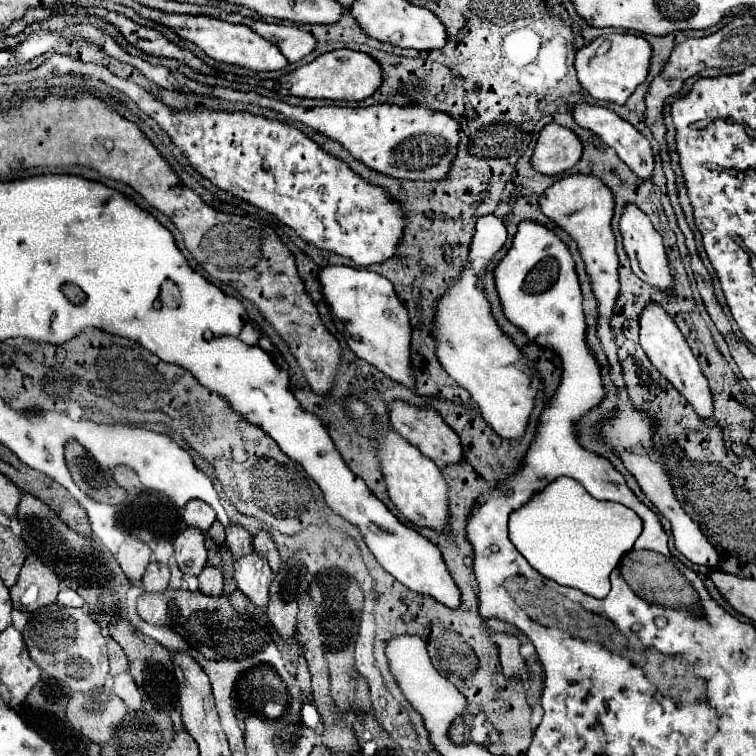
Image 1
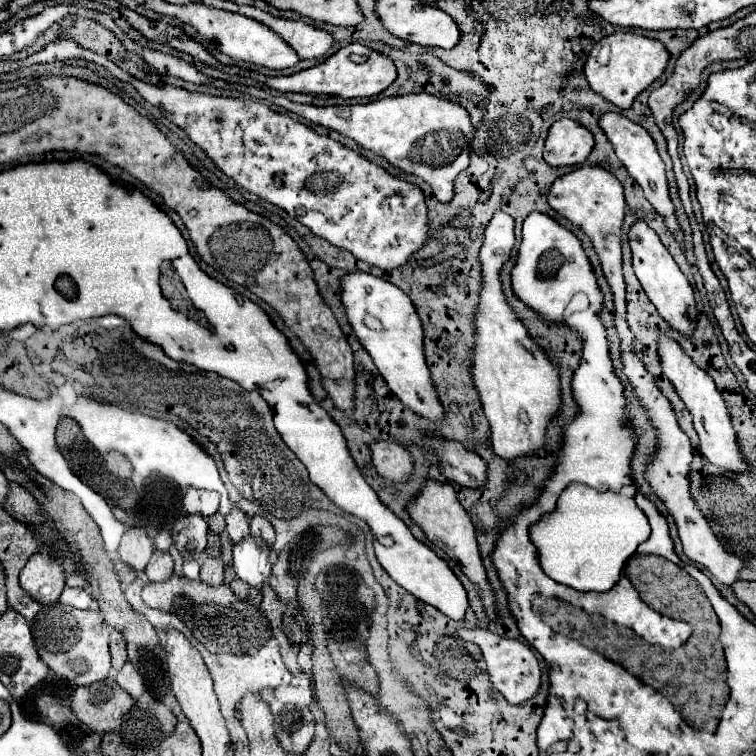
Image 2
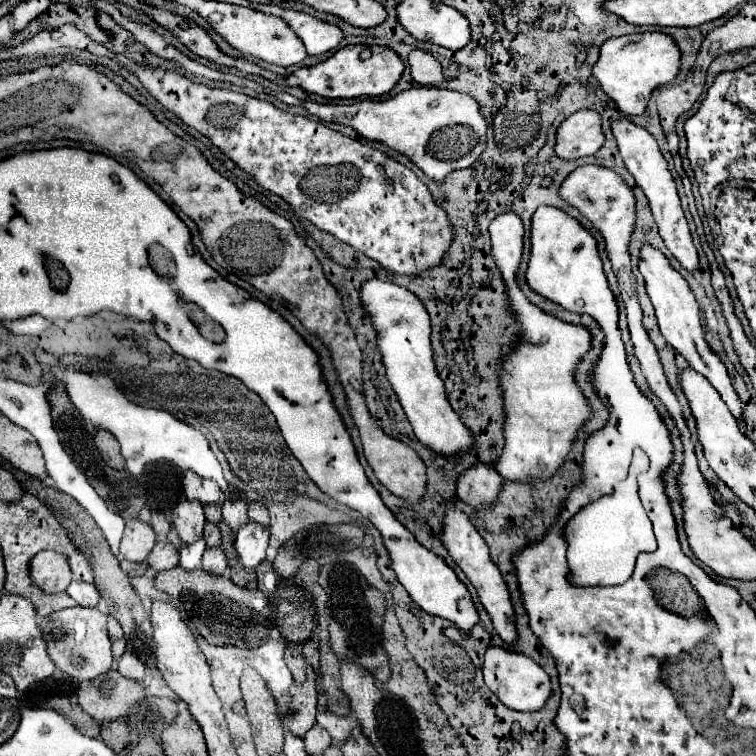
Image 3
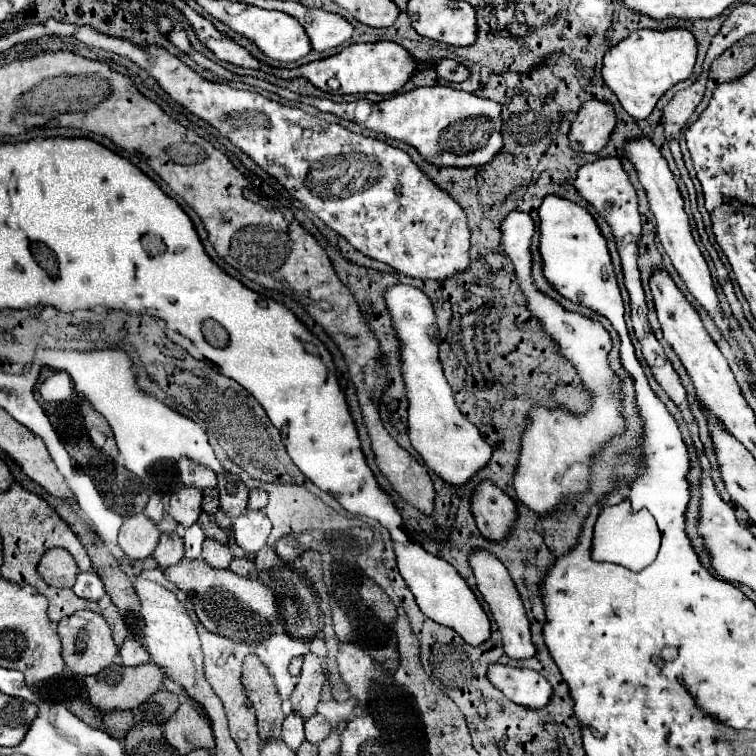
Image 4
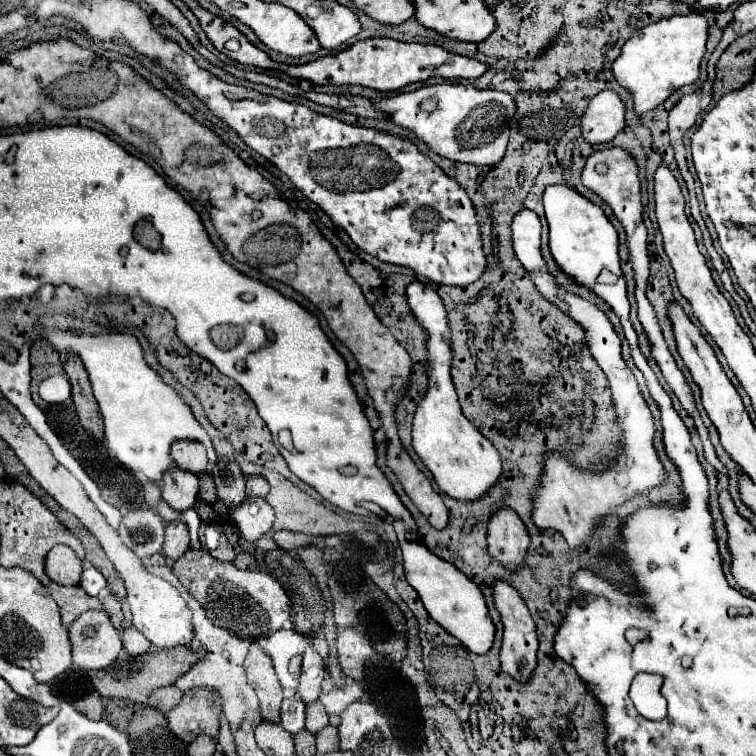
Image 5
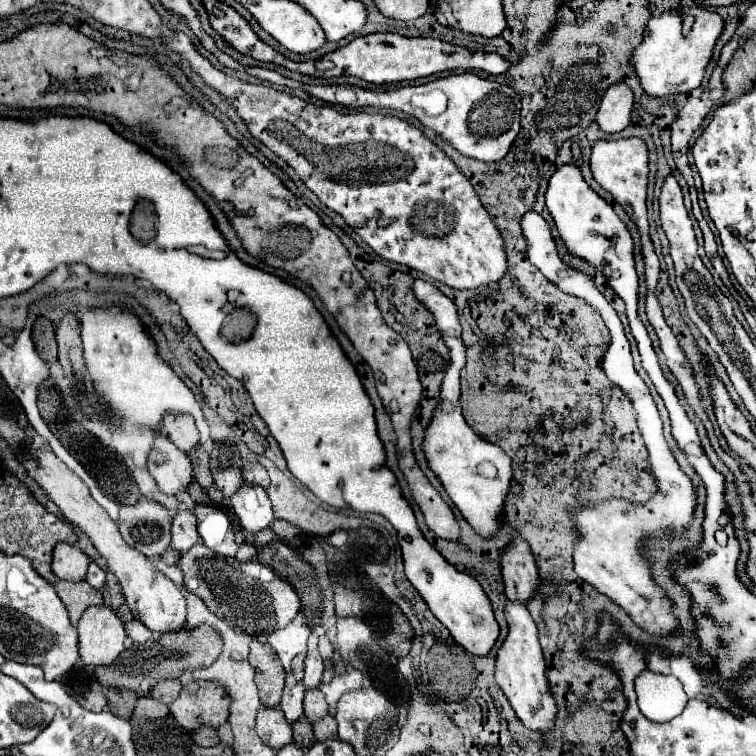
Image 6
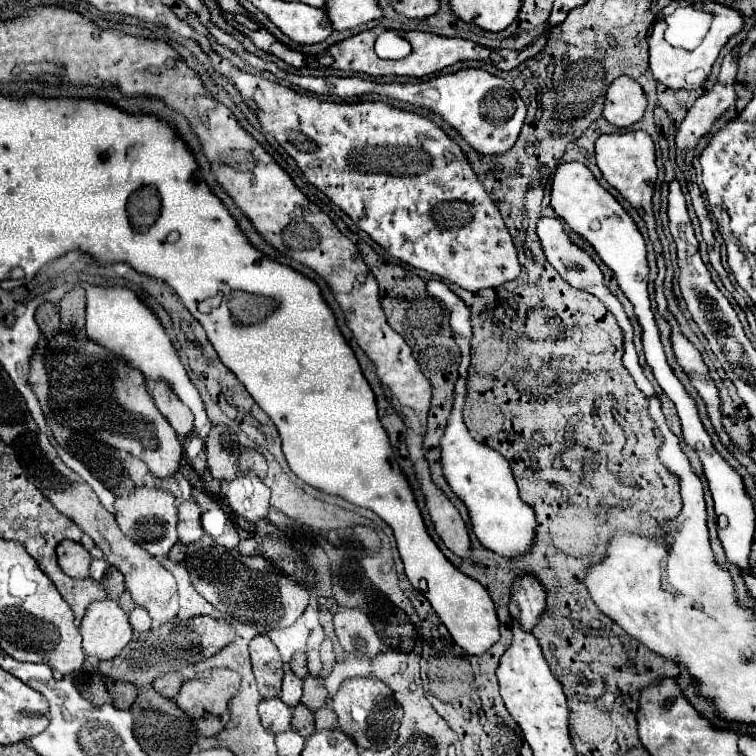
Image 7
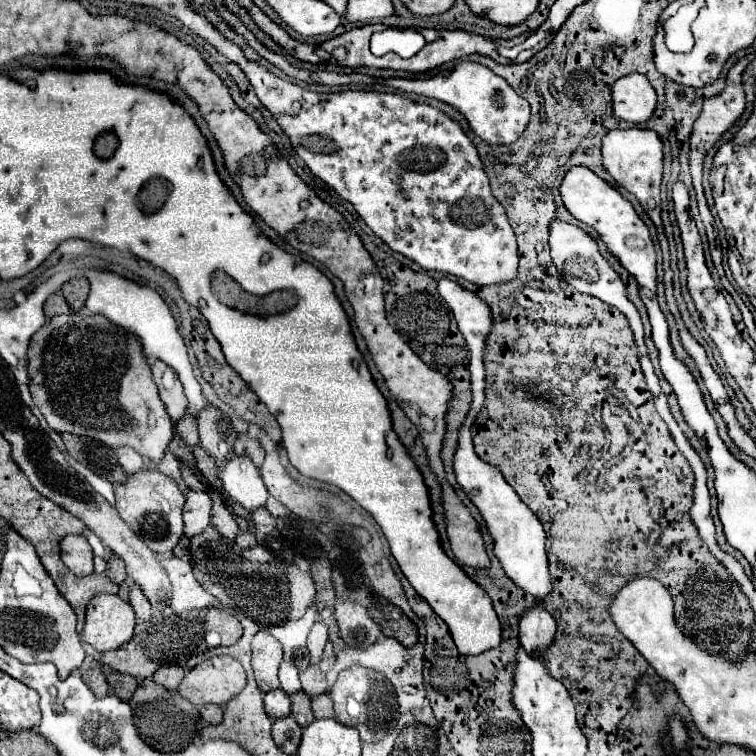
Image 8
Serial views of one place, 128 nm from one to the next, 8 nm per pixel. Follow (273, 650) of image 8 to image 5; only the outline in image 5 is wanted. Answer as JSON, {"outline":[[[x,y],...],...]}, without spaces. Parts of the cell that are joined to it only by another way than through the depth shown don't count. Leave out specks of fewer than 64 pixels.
{"outline":[[[252,644],[248,650],[244,668],[246,668],[250,684],[254,686],[256,694],[260,698],[262,718],[278,722],[280,720],[280,702],[284,700],[284,696],[282,696],[282,686],[274,672],[270,656],[258,644]]]}

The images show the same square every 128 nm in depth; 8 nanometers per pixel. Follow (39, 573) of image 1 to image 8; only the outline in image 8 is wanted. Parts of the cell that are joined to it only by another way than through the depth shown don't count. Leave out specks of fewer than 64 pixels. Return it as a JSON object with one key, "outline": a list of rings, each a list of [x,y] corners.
{"outline":[[[66,536],[60,544],[62,562],[76,576],[88,576],[94,572],[92,564],[92,548],[84,536]]]}

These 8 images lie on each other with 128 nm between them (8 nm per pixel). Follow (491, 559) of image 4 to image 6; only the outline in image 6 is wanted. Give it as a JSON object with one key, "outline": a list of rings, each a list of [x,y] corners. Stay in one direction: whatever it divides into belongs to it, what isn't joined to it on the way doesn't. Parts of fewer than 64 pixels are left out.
{"outline":[[[512,602],[506,604],[506,620],[508,620],[510,632],[496,656],[496,682],[500,690],[504,692],[504,696],[508,698],[510,706],[514,708],[518,720],[524,724],[524,728],[546,736],[554,728],[558,706],[548,686],[546,662],[538,642],[536,624],[524,604],[512,604]]]}

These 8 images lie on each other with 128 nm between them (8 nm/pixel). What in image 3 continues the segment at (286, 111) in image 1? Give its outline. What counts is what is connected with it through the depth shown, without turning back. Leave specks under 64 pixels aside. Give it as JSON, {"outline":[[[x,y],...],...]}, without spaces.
{"outline":[[[418,86],[404,90],[388,100],[362,100],[352,106],[302,102],[286,92],[282,92],[280,98],[286,104],[300,104],[308,108],[310,114],[324,122],[328,120],[352,126],[364,138],[382,142],[392,150],[406,154],[430,180],[438,184],[444,182],[444,176],[448,176],[450,172],[472,166],[486,150],[488,120],[480,112],[480,104],[472,96],[462,92]]]}

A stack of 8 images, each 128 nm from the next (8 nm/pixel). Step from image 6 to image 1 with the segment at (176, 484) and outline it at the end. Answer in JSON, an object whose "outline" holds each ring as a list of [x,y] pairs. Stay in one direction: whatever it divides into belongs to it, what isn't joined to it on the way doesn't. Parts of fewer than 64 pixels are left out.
{"outline":[[[186,528],[174,540],[176,562],[184,574],[200,574],[206,564],[204,532],[200,528]]]}

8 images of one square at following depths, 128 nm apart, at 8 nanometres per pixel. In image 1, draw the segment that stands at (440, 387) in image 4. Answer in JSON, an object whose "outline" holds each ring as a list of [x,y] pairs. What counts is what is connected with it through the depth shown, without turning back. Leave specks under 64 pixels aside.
{"outline":[[[326,266],[318,274],[326,302],[332,308],[338,330],[346,338],[352,352],[378,368],[398,384],[414,388],[416,376],[412,370],[412,324],[408,310],[398,300],[394,286],[380,274],[352,266]]]}

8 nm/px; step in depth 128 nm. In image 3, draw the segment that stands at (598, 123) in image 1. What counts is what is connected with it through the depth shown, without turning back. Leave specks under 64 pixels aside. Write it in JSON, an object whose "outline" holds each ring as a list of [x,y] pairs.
{"outline":[[[628,118],[616,120],[612,124],[612,132],[614,132],[614,138],[618,142],[618,150],[620,150],[620,156],[622,156],[624,164],[626,164],[628,172],[634,176],[636,184],[644,190],[644,194],[646,194],[646,198],[650,202],[654,220],[658,222],[658,232],[660,232],[664,244],[666,244],[666,248],[672,252],[672,256],[680,262],[682,268],[686,268],[688,272],[696,272],[700,268],[698,250],[692,244],[690,228],[688,228],[686,216],[682,212],[678,190],[676,190],[672,174],[668,170],[668,162],[664,160],[662,152],[658,150],[658,144],[656,144],[654,136],[648,130],[644,130],[642,126],[632,124]]]}

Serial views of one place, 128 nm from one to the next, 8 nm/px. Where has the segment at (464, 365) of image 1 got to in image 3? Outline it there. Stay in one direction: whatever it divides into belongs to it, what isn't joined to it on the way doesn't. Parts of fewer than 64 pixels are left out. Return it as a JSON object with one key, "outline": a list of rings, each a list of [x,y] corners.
{"outline":[[[504,212],[496,216],[490,224],[490,236],[492,256],[504,276],[510,308],[516,312],[524,332],[520,348],[504,356],[500,370],[500,386],[506,402],[506,446],[504,454],[496,462],[496,470],[504,480],[528,484],[532,480],[548,480],[556,476],[560,466],[566,462],[578,432],[594,416],[592,406],[576,384],[576,368],[592,348],[592,334],[584,326],[568,324],[552,314],[546,314],[522,294],[516,282],[516,272],[522,260],[524,224],[518,214]]]}

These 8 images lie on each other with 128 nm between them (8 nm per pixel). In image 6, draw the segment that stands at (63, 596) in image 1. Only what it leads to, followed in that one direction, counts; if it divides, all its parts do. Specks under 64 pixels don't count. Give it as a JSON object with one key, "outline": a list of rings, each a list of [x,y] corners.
{"outline":[[[96,562],[90,564],[90,568],[88,568],[88,576],[86,576],[86,582],[92,584],[94,588],[98,588],[98,590],[104,586],[104,570],[102,570]]]}

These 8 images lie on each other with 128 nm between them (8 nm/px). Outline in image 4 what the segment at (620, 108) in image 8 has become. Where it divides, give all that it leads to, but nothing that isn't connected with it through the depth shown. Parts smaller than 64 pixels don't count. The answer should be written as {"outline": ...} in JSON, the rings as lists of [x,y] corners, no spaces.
{"outline":[[[588,100],[582,104],[576,120],[570,128],[570,144],[572,148],[580,148],[582,152],[600,152],[610,134],[616,128],[616,112],[612,104],[604,100]]]}

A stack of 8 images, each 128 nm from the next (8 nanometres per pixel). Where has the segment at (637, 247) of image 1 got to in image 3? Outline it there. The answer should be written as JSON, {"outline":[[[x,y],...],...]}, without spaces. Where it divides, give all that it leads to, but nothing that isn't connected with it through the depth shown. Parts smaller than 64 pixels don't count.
{"outline":[[[644,246],[642,252],[640,252],[640,272],[646,280],[646,290],[648,290],[648,296],[652,300],[652,306],[656,310],[656,320],[658,320],[658,326],[660,326],[660,332],[664,336],[664,340],[678,352],[682,354],[686,360],[688,360],[688,366],[692,370],[696,370],[698,374],[702,374],[714,388],[716,392],[720,394],[720,398],[728,404],[732,416],[736,418],[740,430],[744,432],[744,414],[742,414],[742,402],[732,386],[732,380],[728,376],[728,370],[722,362],[722,358],[712,352],[712,348],[708,346],[708,342],[704,340],[704,326],[700,322],[700,306],[692,294],[692,290],[688,288],[686,280],[670,266],[668,258],[652,248],[652,246]]]}

